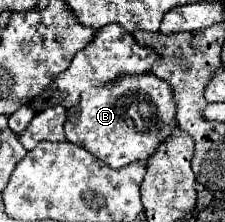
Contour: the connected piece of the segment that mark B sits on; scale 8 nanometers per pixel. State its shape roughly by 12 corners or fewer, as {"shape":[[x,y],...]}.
{"shape":[[153,73],[81,93],[65,135],[109,167],[147,161],[177,129]]}

